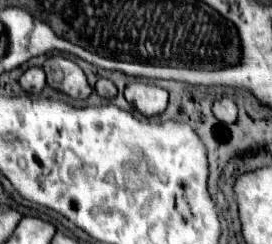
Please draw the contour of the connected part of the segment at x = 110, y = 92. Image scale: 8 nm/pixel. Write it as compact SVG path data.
M99 79L95 85L95 93L103 99L113 99L117 95L117 87L109 79Z

